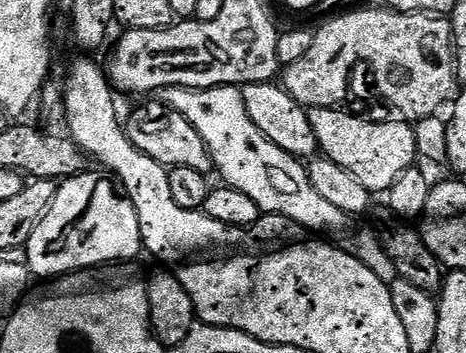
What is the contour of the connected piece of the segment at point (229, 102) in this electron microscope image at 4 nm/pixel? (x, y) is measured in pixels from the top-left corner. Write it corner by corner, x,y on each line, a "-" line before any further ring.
170,87
163,92
162,99
169,107
182,113
182,117
186,117
186,121
190,121
190,125
194,125
194,129
198,129
202,141
208,147
213,168
217,172
220,170
220,175
224,178
221,180
227,186
246,193
246,197
250,197
250,201
254,201
254,205
258,205
261,213
281,215
295,223
296,226
304,228
305,232
327,237
343,251
349,251
358,261
362,261
362,265
366,265
366,269
370,269
374,273
374,277
378,277
378,281
391,285
398,278
394,269
394,261
390,261
390,257
386,257
386,249
382,249
382,245
376,240
376,232
367,226
364,226
365,228
355,227
352,224
355,222
349,215
342,213
342,209
327,203
314,190
314,185
310,185
307,166
290,153
278,149
278,145
274,145
274,141
267,139
262,133
262,129
258,129
258,125
254,125
254,121
250,121
250,117
246,113
244,93
241,88
212,87
204,90
192,90
186,87

